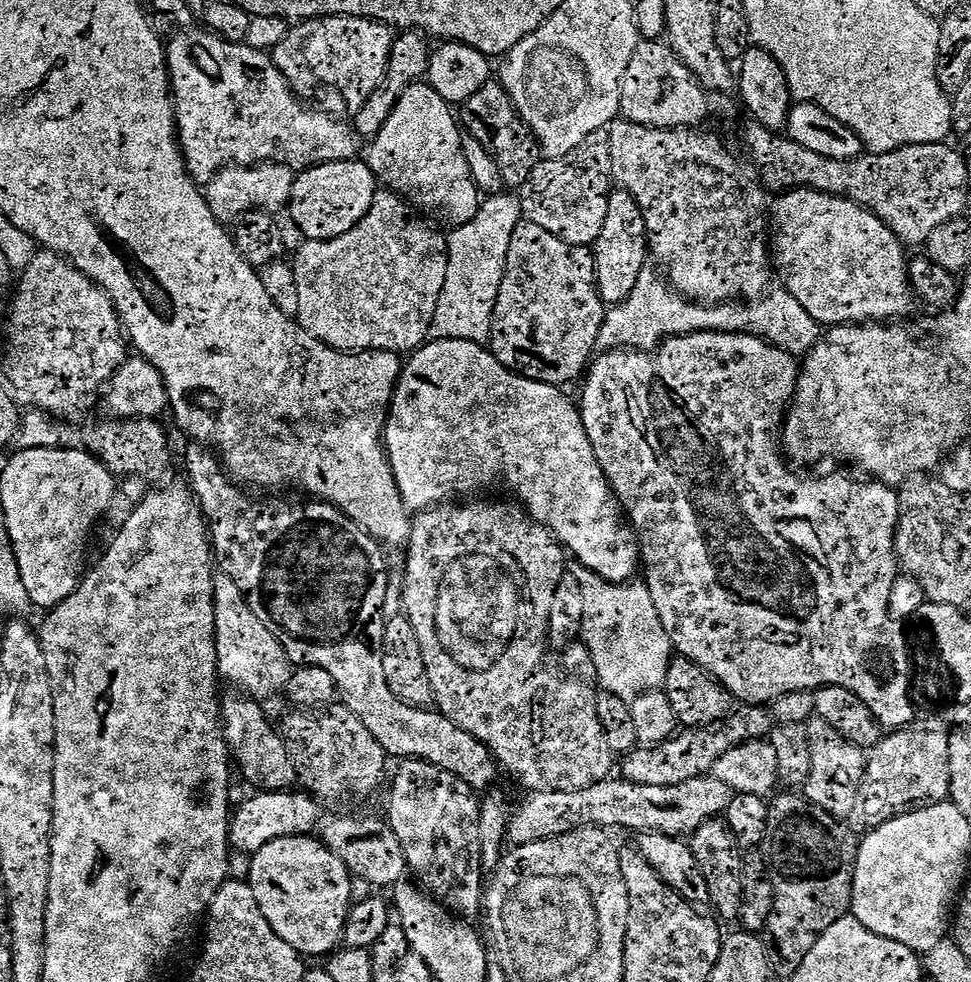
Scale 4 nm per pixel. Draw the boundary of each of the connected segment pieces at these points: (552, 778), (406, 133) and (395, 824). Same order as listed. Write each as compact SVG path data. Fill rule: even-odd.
M420 555L412 562L412 576L402 576L403 585L408 588L408 596L402 600L403 611L414 626L414 634L418 634L418 646L422 646L422 662L426 662L426 674L430 678L432 699L435 707L454 726L462 726L474 738L488 745L492 755L513 776L520 780L524 790L570 790L585 788L609 779L613 775L612 760L614 754L606 742L606 734L602 730L602 722L598 722L598 683L590 650L583 643L569 644L563 650L550 650L548 642L548 623L550 622L550 605L554 603L552 588L536 588L536 576L528 576L528 597L524 599L520 625L502 658L488 672L468 672L446 654L442 642L438 638L436 625L436 609L431 603L412 596L412 588L420 588L424 580L420 576L428 576L428 564L424 568L416 568L420 564Z
M415 82L398 98L381 132L371 141L372 149L366 156L366 163L385 189L391 189L397 195L403 196L421 213L432 212L430 216L433 221L441 220L444 224L450 224L449 226L466 224L478 214L482 196L470 174L470 166L466 166L461 135L462 128L453 105L443 100L428 82Z
M407 757L399 764L390 788L386 818L402 844L409 871L417 877L414 877L417 883L449 912L472 920L483 911L481 799L468 783L456 782L456 775L448 773L448 778L436 778L434 769L437 767L424 760ZM424 806L430 810L426 818Z

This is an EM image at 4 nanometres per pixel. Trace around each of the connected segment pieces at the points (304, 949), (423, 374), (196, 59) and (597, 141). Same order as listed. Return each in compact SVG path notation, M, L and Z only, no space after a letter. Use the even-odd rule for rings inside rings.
M312 836L278 838L251 857L246 882L254 890L266 922L282 938L290 942L301 957L327 957L341 947L348 912L354 903L354 877L342 860L319 839Z
M431 340L420 345L407 357L406 363L400 369L400 381L396 383L396 392L392 395L392 409L388 411L388 422L384 426L384 447L388 453L388 461L392 467L394 478L398 482L400 496L404 505L413 513L424 511L425 508L435 508L442 504L455 501L457 498L468 498L471 492L479 488L492 488L501 484L513 492L515 499L526 509L529 516L533 516L542 526L551 528L556 539L564 545L571 555L576 555L576 564L581 568L589 568L603 580L612 584L623 584L631 581L641 567L640 541L624 511L620 507L620 500L615 496L612 487L604 477L602 466L598 466L598 458L594 458L594 446L590 446L590 438L586 434L586 426L580 417L580 409L567 396L567 391L561 390L555 384L543 384L512 372L483 344L464 340Z
M180 30L176 36L169 39L166 44L168 53L168 77L172 79L172 102L176 105L176 135L180 141L180 152L184 155L184 164L188 168L197 185L207 186L208 183L217 176L224 168L233 166L251 166L254 164L267 164L275 162L285 164L294 170L303 170L318 167L320 164L338 163L340 160L357 159L362 140L357 135L351 123L343 124L340 120L335 120L332 116L327 116L324 112L315 112L312 108L307 108L307 103L301 102L292 87L288 85L287 75L275 64L277 61L271 55L259 52L256 48L251 48L251 43L232 44L224 37L213 34L208 30Z
M607 129L598 130L571 154L560 159L543 159L518 190L523 219L550 230L570 245L591 247L604 225L609 196L614 184L613 162Z

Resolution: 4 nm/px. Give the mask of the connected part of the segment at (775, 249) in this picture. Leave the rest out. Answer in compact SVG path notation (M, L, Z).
M794 188L791 192L785 192L775 197L770 208L770 256L774 261L774 268L780 271L780 280L783 291L789 292L798 302L810 318L814 318L821 326L839 326L842 324L862 324L865 322L888 322L893 318L904 318L914 303L913 290L906 290L909 284L909 272L902 272L900 260L880 260L880 244L866 244L866 230L854 230L854 222L836 222L834 220L834 204L830 202L831 195L826 192L816 192L813 188Z

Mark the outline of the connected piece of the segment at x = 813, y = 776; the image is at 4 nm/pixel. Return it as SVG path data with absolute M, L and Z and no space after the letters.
M814 715L808 720L810 734L810 754L812 769L808 781L802 785L802 794L814 806L822 806L826 814L841 818L851 817L855 804L858 803L858 790L864 781L864 771L868 765L865 749L854 746L854 742L846 742L830 722L821 716Z

